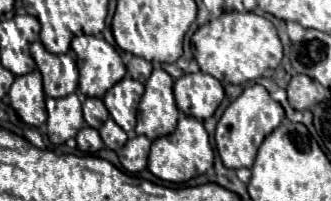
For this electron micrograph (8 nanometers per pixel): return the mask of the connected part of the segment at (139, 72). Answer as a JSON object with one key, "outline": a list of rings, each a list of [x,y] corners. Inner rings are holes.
{"outline":[[[135,56],[135,58],[127,64],[127,72],[129,72],[129,76],[131,76],[133,80],[145,84],[147,78],[151,76],[151,72],[153,72],[153,64],[147,62],[147,60],[143,60],[143,58],[137,58],[137,56]]]}

